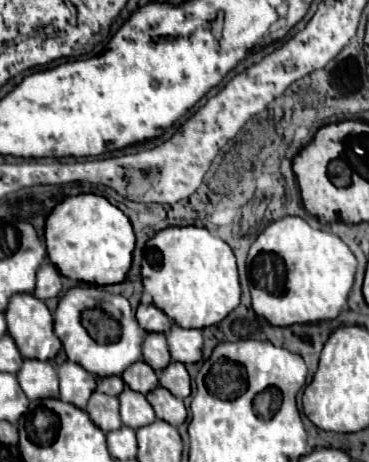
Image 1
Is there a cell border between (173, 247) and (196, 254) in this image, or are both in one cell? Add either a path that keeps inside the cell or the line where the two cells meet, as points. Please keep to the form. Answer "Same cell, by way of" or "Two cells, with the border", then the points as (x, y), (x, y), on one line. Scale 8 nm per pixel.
Same cell, by way of (186, 248)

